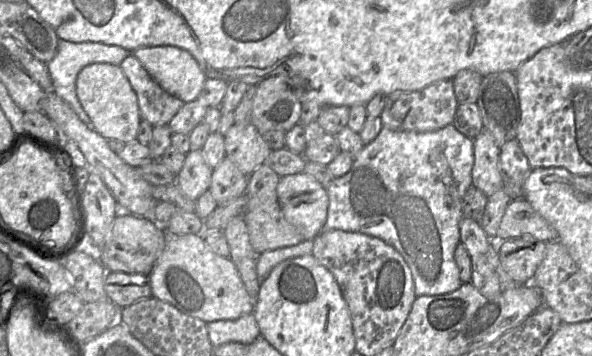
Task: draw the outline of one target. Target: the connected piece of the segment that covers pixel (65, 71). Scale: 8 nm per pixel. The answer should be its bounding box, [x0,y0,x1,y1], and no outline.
[47,39,130,125]

